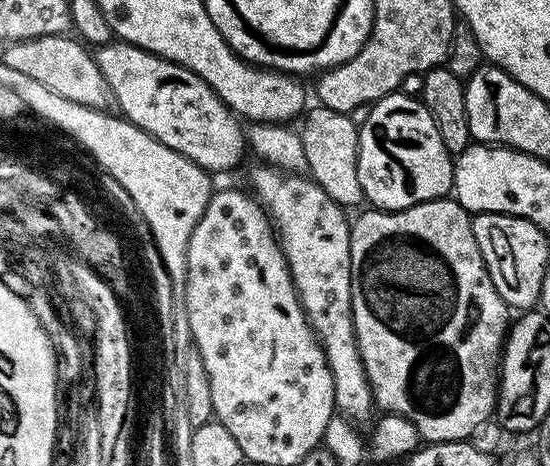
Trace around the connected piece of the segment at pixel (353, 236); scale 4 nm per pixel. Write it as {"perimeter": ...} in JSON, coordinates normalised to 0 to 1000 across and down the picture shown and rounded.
{"perimeter":[[[824,425],[778,429],[736,446],[729,455],[669,451],[635,491],[635,543],[638,545],[638,631],[642,633],[642,706],[649,719],[649,749],[656,753],[656,775],[664,788],[664,809],[678,835],[678,854],[702,886],[722,886],[744,899],[767,946],[796,953],[813,944],[853,944],[858,927],[898,891],[904,871],[907,783],[913,745],[929,697],[929,663],[915,637],[900,622],[889,594],[878,545],[864,519],[860,476],[855,457]]]}

